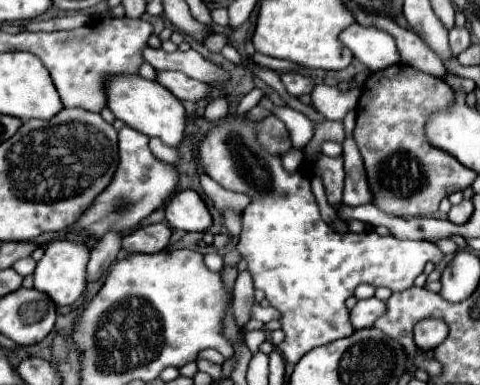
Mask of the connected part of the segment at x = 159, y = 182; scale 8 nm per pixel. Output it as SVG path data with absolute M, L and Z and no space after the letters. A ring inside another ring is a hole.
M123 127L119 131L119 167L111 181L111 185L95 199L95 203L83 213L83 217L73 225L79 229L85 229L95 235L95 239L101 239L111 229L117 229L119 233L127 233L135 229L145 217L149 217L157 207L161 207L173 193L175 185L179 183L179 175L173 165L157 161L149 147L149 137L141 135L139 131L131 127Z

